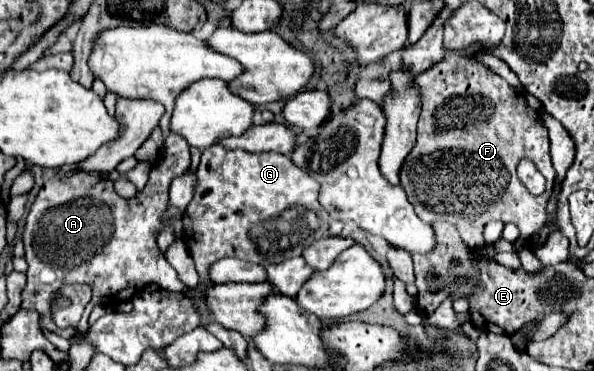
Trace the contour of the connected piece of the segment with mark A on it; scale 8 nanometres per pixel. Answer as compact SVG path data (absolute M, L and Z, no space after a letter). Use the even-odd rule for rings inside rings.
M168 134L162 158L152 166L146 188L134 198L126 200L118 196L110 180L84 172L46 180L24 226L22 240L28 262L28 284L22 292L22 308L36 310L40 314L42 328L71 340L77 332L86 334L92 306L114 306L126 302L148 284L156 283L163 290L179 291L193 300L201 315L201 326L206 327L210 323L209 312L202 298L200 304L200 296L207 284L201 281L194 290L187 291L165 256L156 250L156 236L164 228L168 212L170 182L176 174L184 174L188 166L188 142L184 142L180 134ZM68 282L88 282L92 286L92 300L76 329L59 329L52 320L52 308L69 305L68 298L57 295L58 290Z

